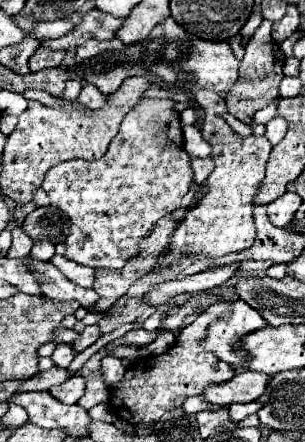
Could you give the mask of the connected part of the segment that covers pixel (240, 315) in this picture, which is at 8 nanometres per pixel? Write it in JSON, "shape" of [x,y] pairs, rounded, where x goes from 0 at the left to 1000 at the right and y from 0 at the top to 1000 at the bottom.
{"shape":[[[764,681],[757,722],[718,722],[692,731],[679,744],[679,767],[666,767],[666,785],[711,803],[738,821],[770,821],[797,830],[810,817],[810,794],[784,785],[784,767],[803,758],[875,740],[875,726],[803,681]]]}

